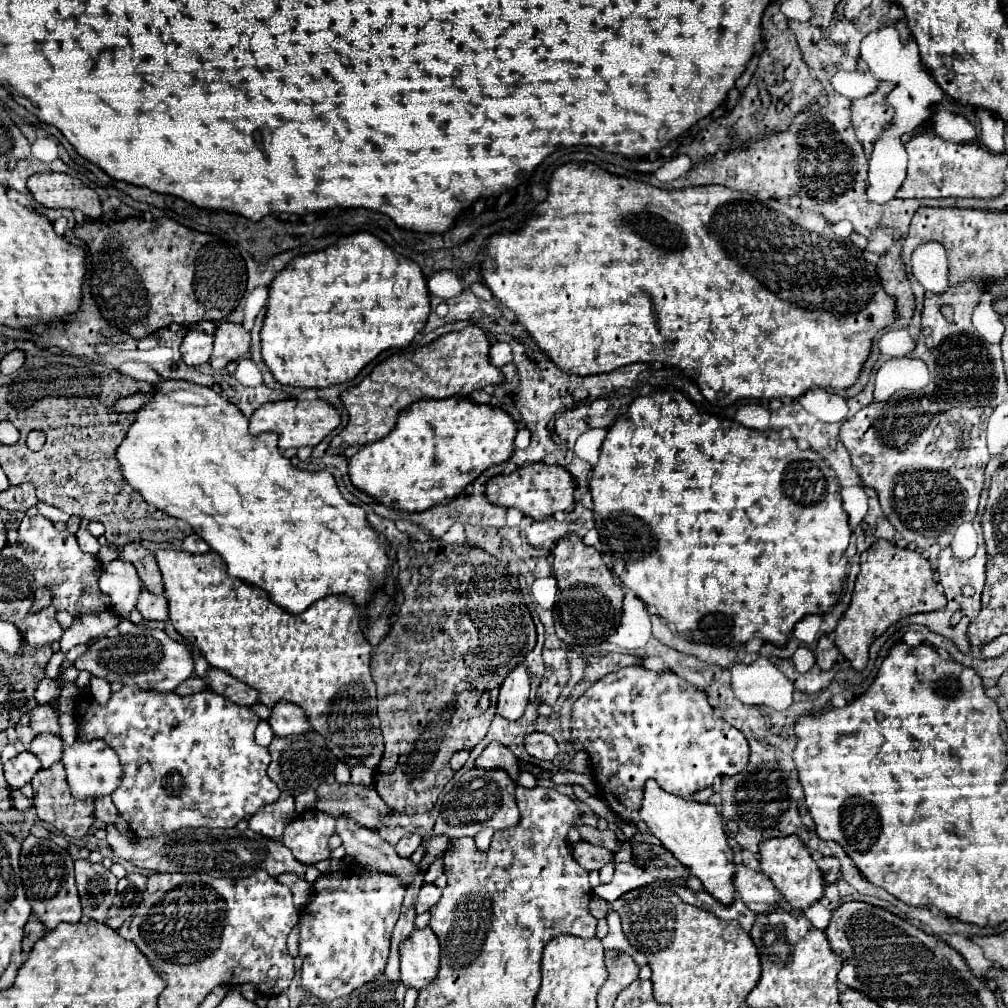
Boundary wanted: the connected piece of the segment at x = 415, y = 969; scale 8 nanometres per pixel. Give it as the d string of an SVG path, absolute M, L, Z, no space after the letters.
M430 926L414 928L406 940L400 942L400 978L406 986L424 990L438 972L440 946Z

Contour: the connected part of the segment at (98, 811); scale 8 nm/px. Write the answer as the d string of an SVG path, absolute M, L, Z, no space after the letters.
M104 796L104 798L100 798L100 800L94 802L94 818L96 820L102 820L106 824L108 822L114 822L118 818L118 812L116 812L110 796Z

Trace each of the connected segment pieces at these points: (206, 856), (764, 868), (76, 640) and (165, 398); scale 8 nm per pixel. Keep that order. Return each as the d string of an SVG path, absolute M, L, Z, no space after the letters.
M108 824L106 832L108 832L106 842L116 856L136 864L138 868L150 868L156 872L200 872L208 876L240 878L262 868L270 876L278 876L282 872L296 872L304 876L310 884L322 876L314 866L308 864L302 866L282 842L268 840L252 830L240 832L236 828L230 830L182 828L170 836L152 836L152 838L136 838L136 840L130 840L126 834L120 834L114 828L114 824Z
M782 836L782 838L770 838L760 842L760 872L768 876L774 886L782 892L790 908L808 908L810 904L818 902L824 894L824 878L820 876L820 868L814 862L808 848L802 844L798 836Z
M106 610L102 614L90 614L90 616L78 616L74 618L72 626L64 630L64 636L60 638L62 652L68 652L76 644L86 644L90 638L116 628L120 622L120 616L112 610Z
M164 380L160 386L160 392L156 390L154 396L136 412L136 422L130 426L130 432L126 434L126 438L122 440L120 448L118 448L118 462L122 466L122 474L126 478L126 482L136 488L142 498L152 504L152 506L158 506L162 512L170 514L170 516L176 516L176 518L182 518L186 520L194 532L204 538L210 548L214 552L218 552L226 564L228 564L228 574L234 576L234 578L240 578L242 582L246 584L252 584L256 588L262 588L268 592L268 596L274 600L276 606L284 608L286 612L290 614L302 614L310 604L314 604L316 600L320 598L326 598L326 596L332 596L332 594L340 594L340 596L346 596L352 600L354 606L358 608L366 608L366 604L372 600L372 596L384 588L384 592L388 592L390 596L390 602L388 606L384 608L384 612L380 612L378 618L366 618L364 616L364 610L360 612L362 618L364 618L364 624L366 624L366 640L370 642L370 646L378 646L390 632L392 628L392 616L396 614L396 592L398 592L398 586L396 586L396 578L392 574L392 560L388 556L388 550L384 544L378 542L378 534L376 530L370 526L370 522L366 520L366 512L362 506L354 506L350 502L344 500L344 496L340 494L340 490L336 488L336 482L334 482L334 476L328 472L328 470L318 470L318 472L306 472L306 470L298 470L292 466L292 462L288 458L284 458L278 450L278 436L276 432L266 432L266 434L258 434L258 436L250 436L248 432L248 418L234 406L230 404L228 400L224 400L220 394L216 394L214 390L210 388L204 388L204 386L198 386L198 384L192 384L192 382L184 382L184 380Z

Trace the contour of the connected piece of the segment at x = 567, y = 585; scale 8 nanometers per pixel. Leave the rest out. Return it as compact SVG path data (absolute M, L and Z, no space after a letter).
M576 534L558 540L552 550L552 556L554 556L552 564L554 576L558 580L558 592L560 592L552 608L558 638L566 644L600 646L620 626L624 590L616 584L600 552L592 546L586 546L582 538Z

